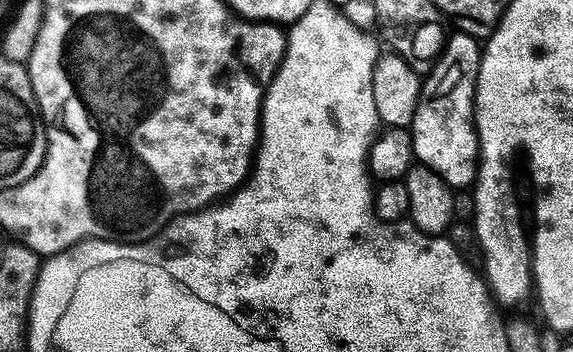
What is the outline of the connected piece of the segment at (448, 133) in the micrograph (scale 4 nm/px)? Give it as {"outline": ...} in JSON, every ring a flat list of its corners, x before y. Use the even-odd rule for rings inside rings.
{"outline":[[456,32,453,36,451,33,445,39,444,51,431,65,432,73,423,77,420,97,410,125,416,160,434,174,440,175,453,190,471,189,476,182,476,172,480,166,480,133,476,131,476,79,480,69,481,51,481,41,476,41,464,32]]}

